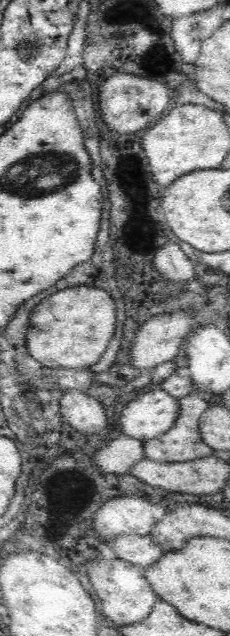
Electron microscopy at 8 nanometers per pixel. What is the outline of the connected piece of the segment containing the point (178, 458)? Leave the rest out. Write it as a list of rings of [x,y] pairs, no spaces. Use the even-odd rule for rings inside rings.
[[[199,391],[191,392],[187,396],[177,399],[177,417],[174,418],[173,425],[170,426],[169,430],[161,433],[161,436],[143,441],[142,450],[145,453],[145,458],[153,460],[154,463],[180,463],[214,454],[211,447],[201,442],[201,431],[198,427],[202,412],[205,412],[205,409],[209,408],[210,405],[210,402],[199,395]]]

